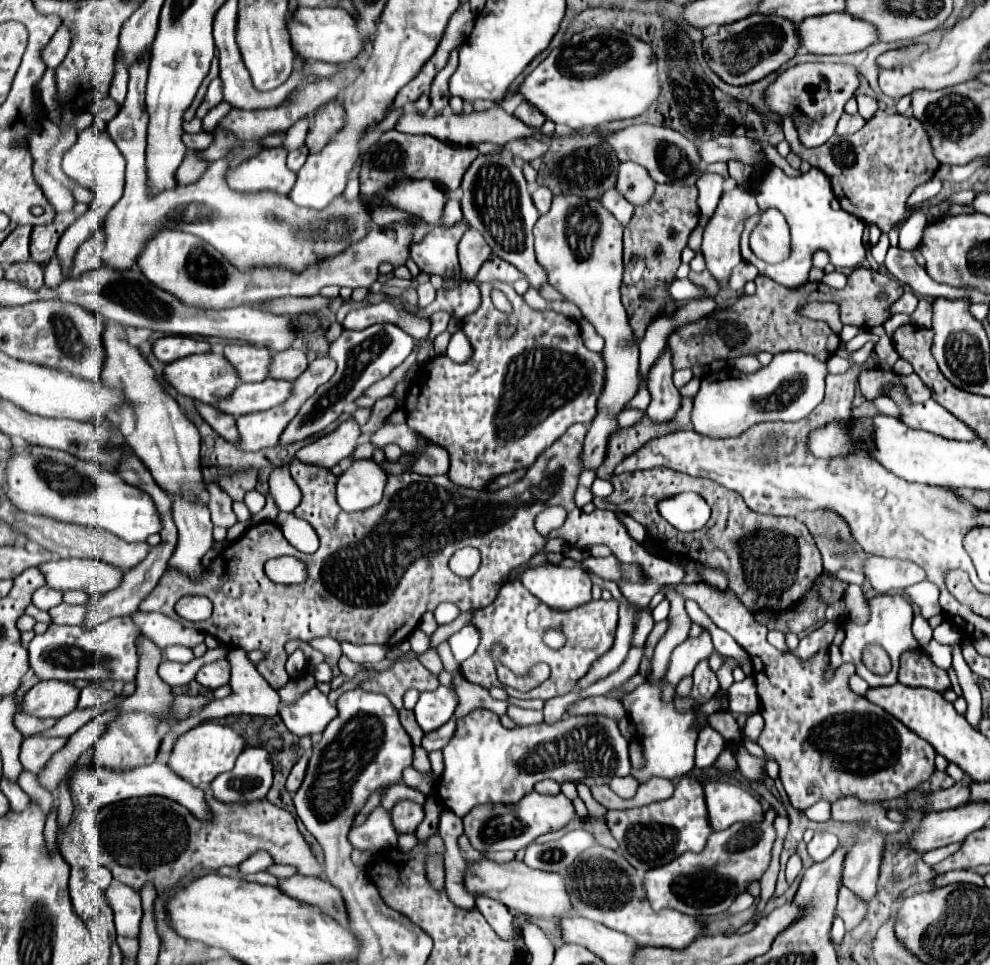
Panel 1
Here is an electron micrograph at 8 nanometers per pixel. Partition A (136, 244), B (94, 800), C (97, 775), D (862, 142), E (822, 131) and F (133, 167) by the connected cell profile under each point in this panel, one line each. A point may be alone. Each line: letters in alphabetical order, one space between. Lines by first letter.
A F
B C
D
E

